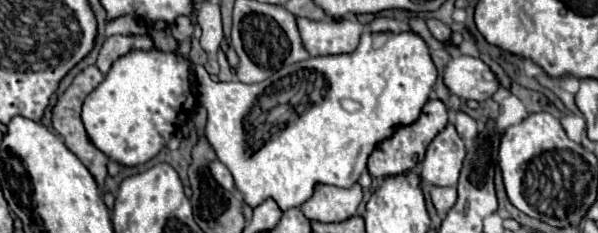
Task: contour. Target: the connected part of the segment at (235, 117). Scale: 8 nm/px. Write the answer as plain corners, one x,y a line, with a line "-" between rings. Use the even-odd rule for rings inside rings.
370,29
364,31
364,35
360,37
360,45
358,49
352,53
352,55
328,55
328,57
310,57
306,61
300,61
300,63
294,63
294,65
288,65
288,67
282,67
280,71
276,71
272,77
260,81
260,83
252,83
252,85
246,85
246,83
240,83
240,81
212,81
208,71
202,67
202,65
196,65
194,67
194,81
196,81
196,89
198,89
198,99
200,103
206,107
208,111
208,123
206,123
206,139
210,143
210,147
216,151
216,157
218,161
222,161
232,177
234,177
234,185
236,185
236,191
240,191
242,195
242,201
246,205
250,205
252,209
258,207
260,203
264,203
266,199
274,199
278,203
278,207
282,211
288,211
292,207
300,207
302,203
306,203
314,191
316,191
316,185
320,185
326,177
336,177
336,187
342,187
342,189
350,189
358,177
362,175
362,171
366,171
366,161
368,161
368,155
374,151
374,147
378,143
382,143
384,139
392,137
396,133
398,127
406,127
406,125
412,125
420,113
422,113
422,107
426,105
428,97
430,97
430,91
434,87
434,81
436,81
436,67
430,59
430,53
428,53
428,45
424,43
424,39
416,33
374,33
-
272,111
280,113
280,117
276,115
272,119
-
292,111
302,111
298,117
292,117

